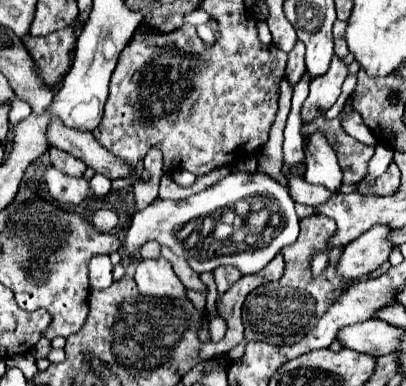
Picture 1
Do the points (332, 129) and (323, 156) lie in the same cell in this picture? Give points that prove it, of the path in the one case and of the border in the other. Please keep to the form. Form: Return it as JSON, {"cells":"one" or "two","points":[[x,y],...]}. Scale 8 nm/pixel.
{"cells":"two","points":[[305,139],[317,133],[325,136],[329,147],[332,147],[336,153],[336,158],[343,174],[343,183]]}

